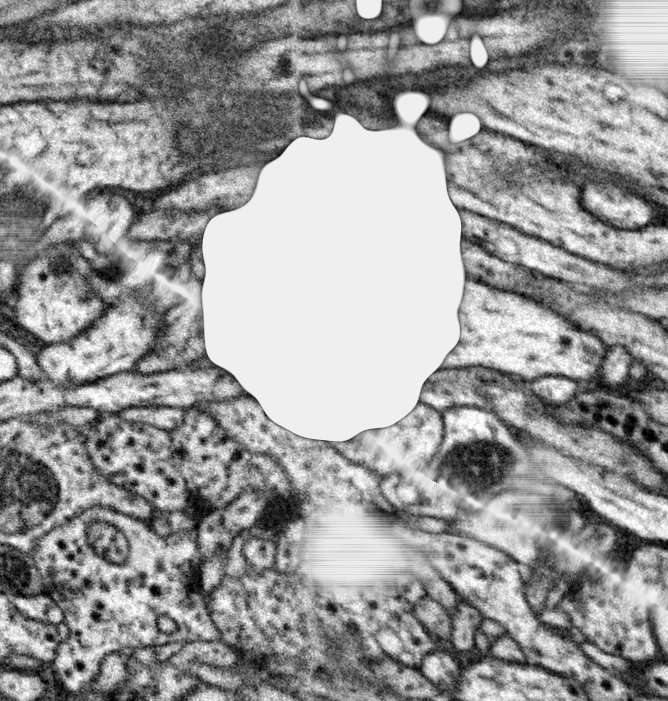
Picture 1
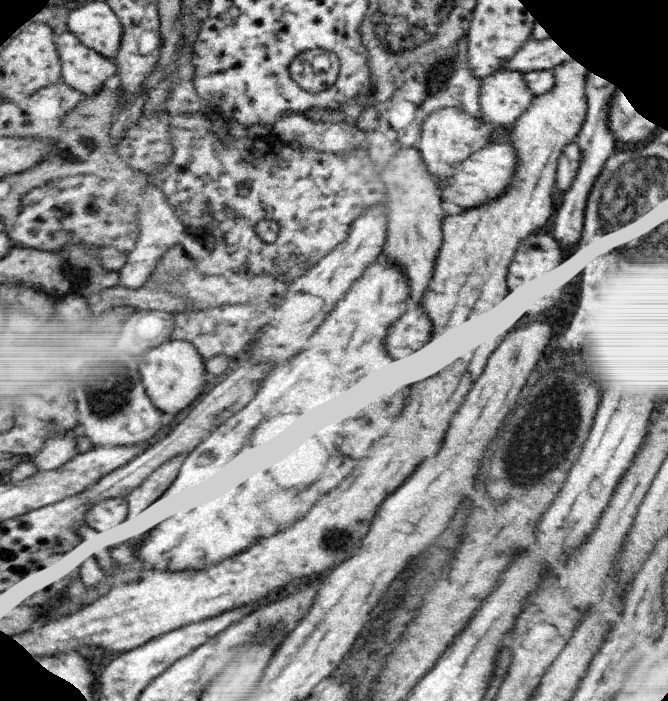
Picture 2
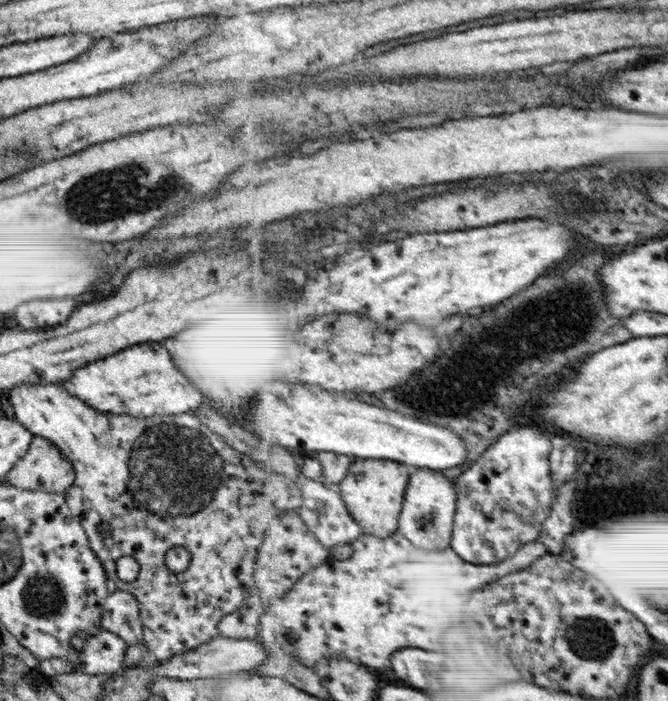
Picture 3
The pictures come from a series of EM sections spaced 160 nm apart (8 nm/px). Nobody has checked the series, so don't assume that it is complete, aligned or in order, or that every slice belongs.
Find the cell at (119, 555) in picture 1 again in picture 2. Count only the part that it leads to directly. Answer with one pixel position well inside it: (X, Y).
(318, 68)

